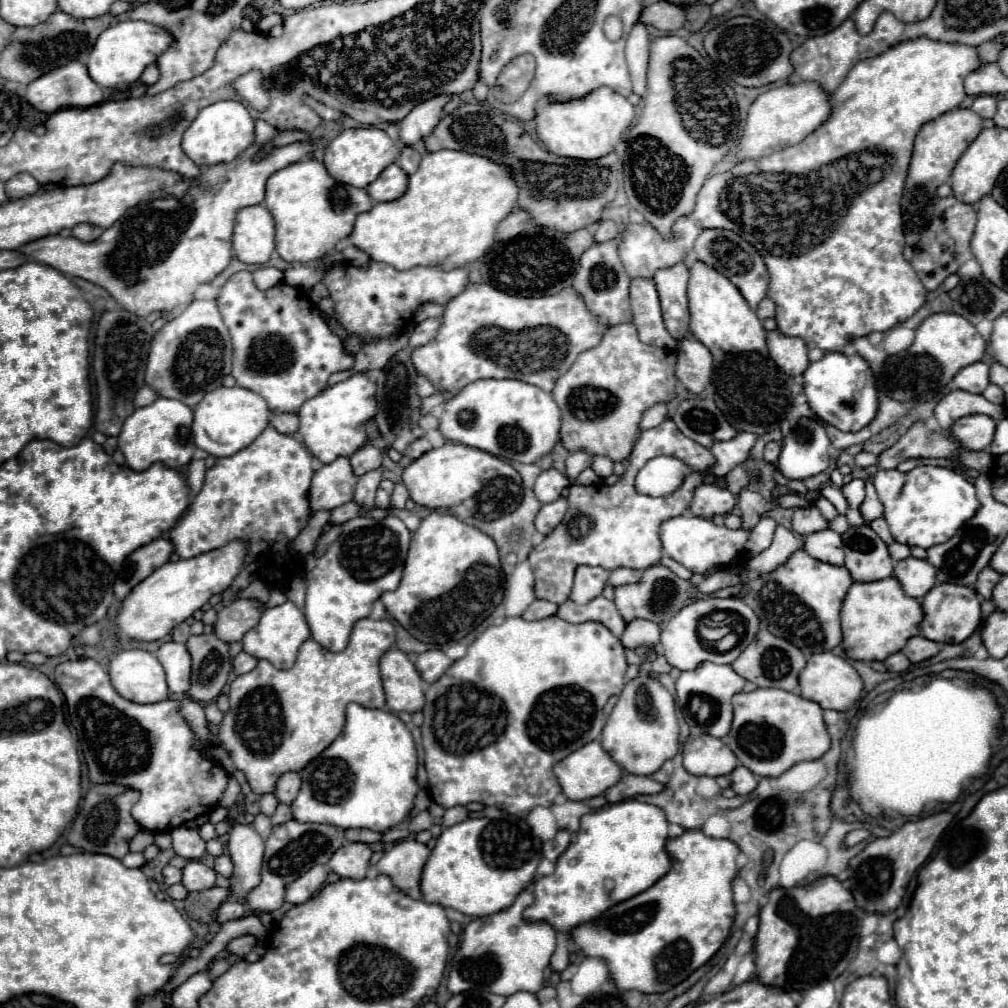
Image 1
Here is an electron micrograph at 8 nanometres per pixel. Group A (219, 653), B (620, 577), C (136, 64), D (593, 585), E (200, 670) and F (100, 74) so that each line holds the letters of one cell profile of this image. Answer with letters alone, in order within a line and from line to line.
A E
B
C F
D

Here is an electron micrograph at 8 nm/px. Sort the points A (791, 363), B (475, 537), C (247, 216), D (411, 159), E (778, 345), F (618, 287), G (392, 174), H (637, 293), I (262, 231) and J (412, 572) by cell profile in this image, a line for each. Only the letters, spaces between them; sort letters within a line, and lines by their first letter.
A E
B J
C I
D
F
G
H

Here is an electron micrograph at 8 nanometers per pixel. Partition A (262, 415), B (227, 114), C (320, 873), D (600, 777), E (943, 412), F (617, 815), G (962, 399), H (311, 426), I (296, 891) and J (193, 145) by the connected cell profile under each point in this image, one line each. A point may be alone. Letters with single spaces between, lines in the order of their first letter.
A
B J
C I
D
E G
F
H

